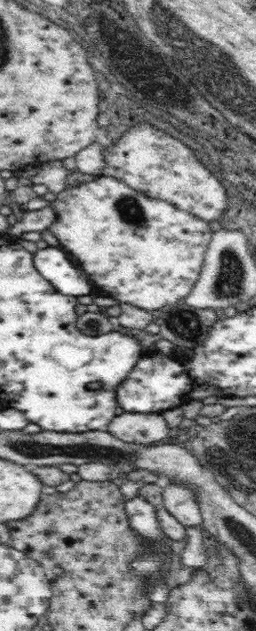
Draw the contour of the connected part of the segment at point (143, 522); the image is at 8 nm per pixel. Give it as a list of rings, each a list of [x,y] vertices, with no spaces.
[[[137,495],[133,499],[127,500],[124,507],[127,519],[130,520],[130,527],[138,531],[143,538],[157,540],[159,536],[166,534],[159,523],[156,507],[146,499]]]

